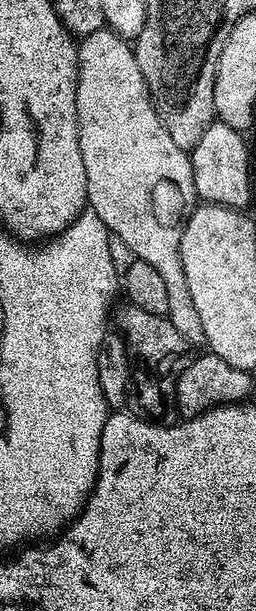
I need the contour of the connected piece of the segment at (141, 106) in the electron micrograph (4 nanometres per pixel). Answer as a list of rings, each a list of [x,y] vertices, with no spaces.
[[[106,27],[97,30],[93,34],[82,37],[77,44],[79,50],[79,81],[77,82],[77,122],[79,123],[79,145],[81,146],[81,162],[85,162],[85,178],[87,179],[87,202],[90,211],[97,214],[97,218],[101,222],[105,222],[108,233],[116,241],[118,239],[132,253],[134,259],[141,262],[149,262],[149,266],[153,266],[153,270],[157,270],[157,274],[161,274],[162,280],[165,282],[169,297],[169,310],[167,311],[167,319],[173,322],[173,327],[187,339],[188,344],[192,346],[202,345],[204,343],[203,331],[199,325],[197,318],[197,306],[193,306],[193,296],[189,294],[189,282],[185,282],[185,270],[181,262],[181,234],[183,233],[183,225],[188,216],[191,215],[197,204],[195,187],[193,186],[193,170],[191,169],[191,157],[181,146],[177,146],[177,142],[173,142],[173,138],[169,138],[169,130],[165,130],[165,126],[161,122],[161,118],[157,114],[157,110],[151,104],[151,91],[147,89],[145,78],[141,74],[141,66],[137,66],[137,58],[135,57],[132,45],[128,43],[124,37],[119,36],[116,32],[108,30]]]

